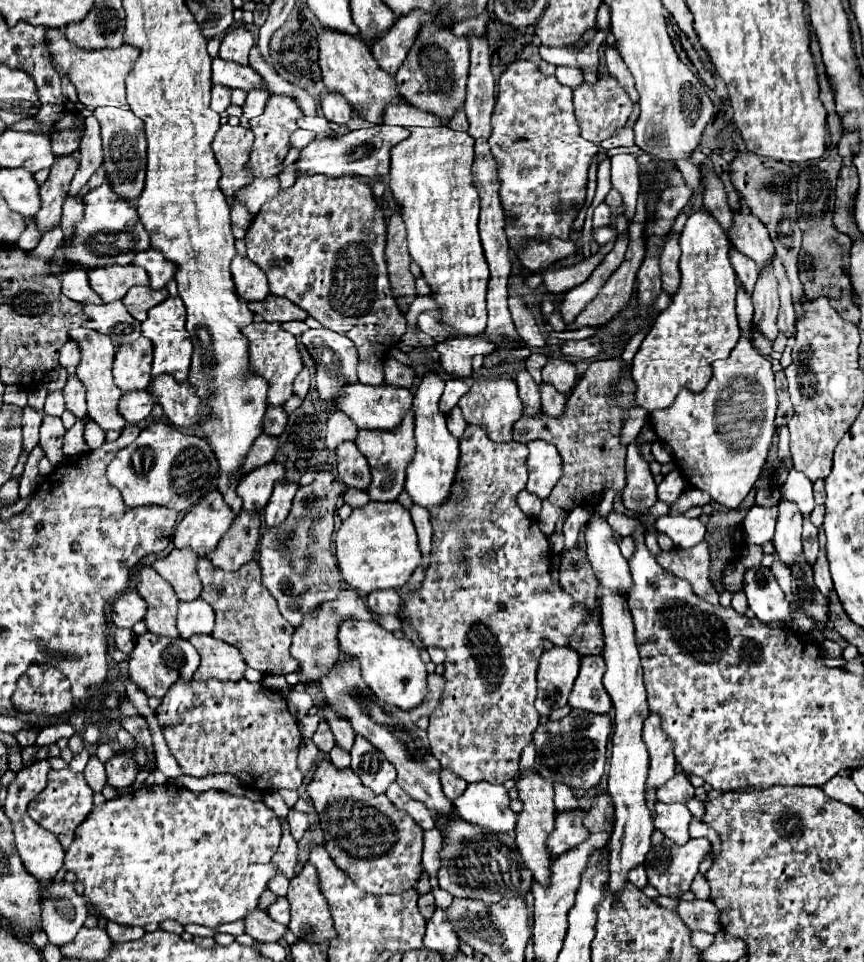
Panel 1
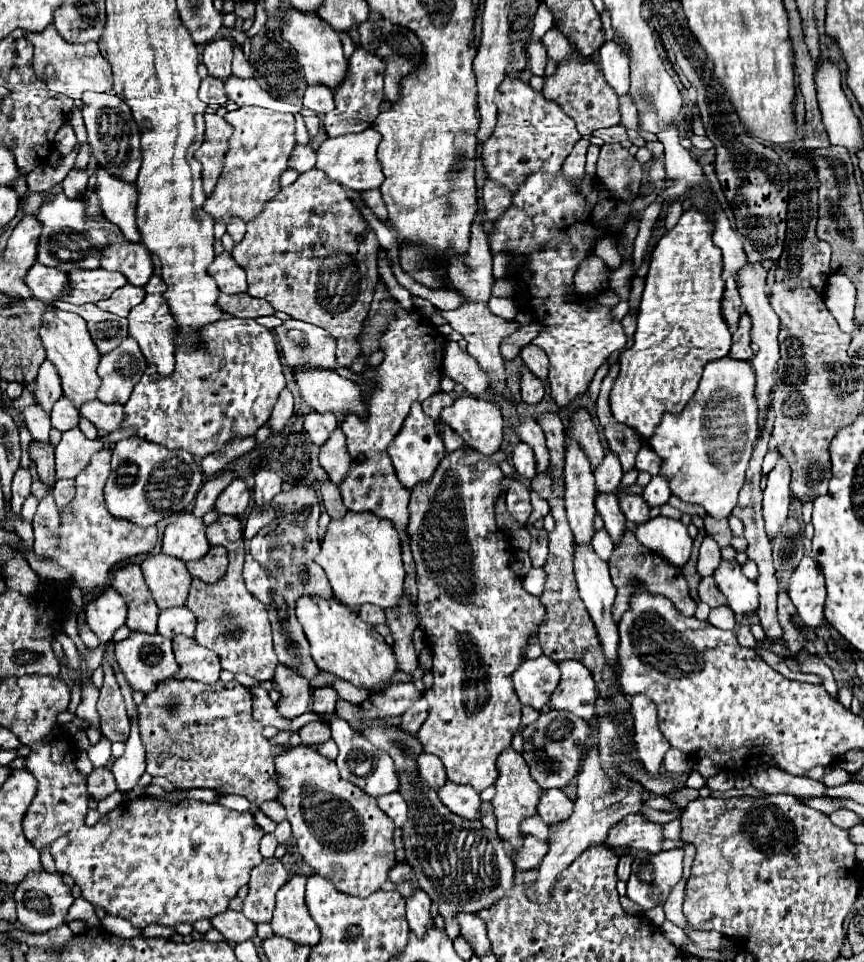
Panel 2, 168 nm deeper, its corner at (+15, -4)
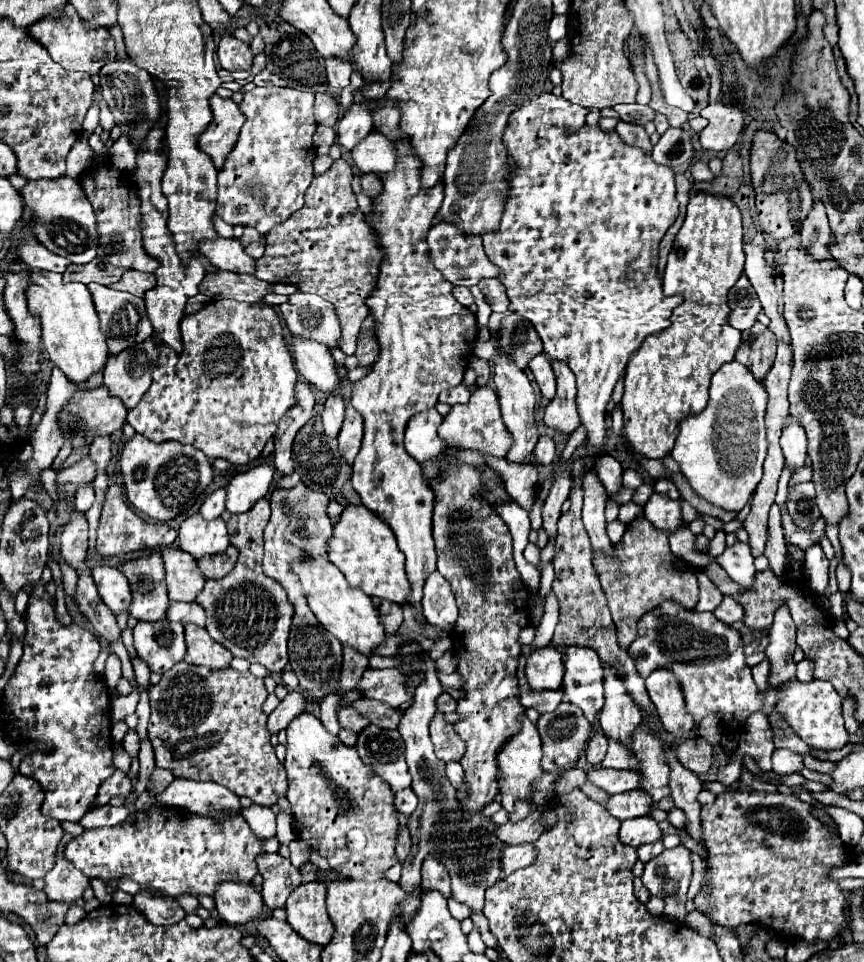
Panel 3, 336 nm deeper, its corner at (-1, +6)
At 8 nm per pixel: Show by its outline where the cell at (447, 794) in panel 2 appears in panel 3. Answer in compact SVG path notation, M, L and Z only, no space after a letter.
M448 763L446 765L446 775L448 775L450 783L454 785L454 789L466 787L466 783L464 783L464 769L462 769L460 763Z

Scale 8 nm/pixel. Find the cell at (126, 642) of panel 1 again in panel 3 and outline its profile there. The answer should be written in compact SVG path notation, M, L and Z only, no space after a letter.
M108 655L108 659L106 659L106 671L104 671L106 685L108 687L116 687L116 683L118 683L120 677L122 677L122 673L120 673L120 659L116 655Z

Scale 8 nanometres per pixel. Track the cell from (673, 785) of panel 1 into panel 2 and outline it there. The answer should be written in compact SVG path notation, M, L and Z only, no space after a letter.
M590 745L590 749L586 751L584 765L578 773L578 795L574 801L574 813L566 821L550 825L550 837L548 837L550 849L548 849L548 855L544 857L544 861L540 863L536 883L532 887L528 887L528 897L536 903L548 903L550 889L556 883L558 873L564 871L590 845L604 843L608 829L614 823L618 823L624 815L638 813L644 807L642 791L644 791L642 783L624 779L622 775L620 775L620 779L616 779L616 783L612 783L612 779L608 779L608 775L604 775L604 769L600 767L596 745Z

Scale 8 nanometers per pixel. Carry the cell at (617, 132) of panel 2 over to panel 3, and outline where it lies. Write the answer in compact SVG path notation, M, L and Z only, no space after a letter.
M614 105L614 111L618 113L618 117L626 123L634 123L634 125L646 125L648 121L654 119L654 111L648 105Z

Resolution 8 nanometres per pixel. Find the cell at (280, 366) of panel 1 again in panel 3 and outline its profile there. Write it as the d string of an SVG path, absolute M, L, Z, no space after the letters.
M232 299L210 301L200 311L182 319L182 341L184 349L176 355L174 365L168 365L168 359L158 359L150 389L128 413L126 421L136 433L142 433L156 443L180 441L182 445L200 449L210 459L222 457L232 465L246 465L262 453L266 441L278 429L278 419L296 399L294 385L298 373L284 341L278 313L266 303L248 305Z

